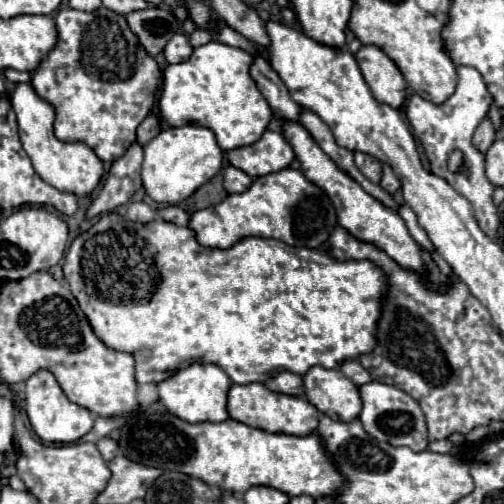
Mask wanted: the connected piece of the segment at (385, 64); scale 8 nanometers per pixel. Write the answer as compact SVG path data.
M363 46L355 58L373 96L381 104L389 104L399 110L405 102L407 84L393 60L389 60L377 46Z

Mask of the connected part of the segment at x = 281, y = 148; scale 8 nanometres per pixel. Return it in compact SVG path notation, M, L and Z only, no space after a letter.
M265 130L255 144L233 148L227 152L227 158L235 168L257 178L285 170L293 162L295 154L281 132Z

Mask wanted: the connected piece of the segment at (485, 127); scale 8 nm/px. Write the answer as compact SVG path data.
M485 118L473 134L473 146L485 154L493 142L495 142L495 128L493 128L491 120Z

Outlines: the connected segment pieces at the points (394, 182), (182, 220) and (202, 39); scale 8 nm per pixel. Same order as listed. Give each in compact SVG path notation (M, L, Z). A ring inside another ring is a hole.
M383 164L383 178L381 178L379 186L381 186L385 192L389 192L389 194L395 194L395 192L399 190L399 186L401 186L399 178L393 174L391 166L387 166L387 164Z
M167 206L167 208L159 208L157 214L165 220L165 222L173 222L177 226L187 226L189 224L189 214L179 208L179 206Z
M195 28L195 32L189 36L189 42L191 42L193 46L203 46L203 44L207 44L207 42L211 42L211 40L213 40L213 36L211 36L211 32L205 30L205 28Z

